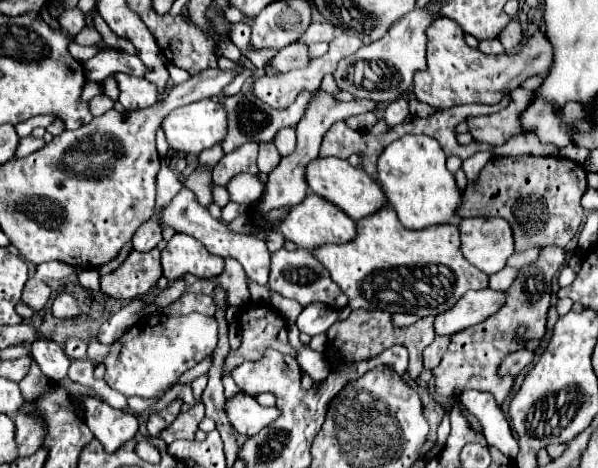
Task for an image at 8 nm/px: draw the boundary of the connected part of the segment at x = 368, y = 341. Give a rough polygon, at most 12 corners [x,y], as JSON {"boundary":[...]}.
{"boundary":[[357,309],[327,331],[329,369],[409,351],[409,377],[423,371],[433,317],[395,327],[391,313]]}

